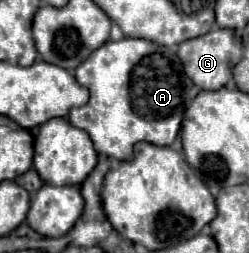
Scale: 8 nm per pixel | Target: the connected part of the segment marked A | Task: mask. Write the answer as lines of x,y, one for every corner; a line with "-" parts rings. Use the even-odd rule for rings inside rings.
124,38
120,42
108,40
104,46
94,50
94,54
90,54
90,58
82,62
82,66
76,68
76,80
90,90
90,100
86,106
70,110
70,124
90,134
96,152
102,152
116,160
130,160
132,146
136,142
170,146
180,130
186,108
186,90
190,84
182,70
182,64
174,56
176,54
172,54
168,48
142,38

